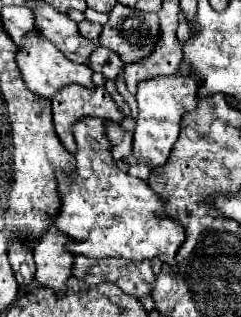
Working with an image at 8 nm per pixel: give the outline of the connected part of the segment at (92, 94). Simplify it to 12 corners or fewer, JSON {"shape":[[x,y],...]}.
{"shape":[[66,84],[52,98],[54,128],[74,154],[70,126],[82,116],[122,122],[104,86]]}

